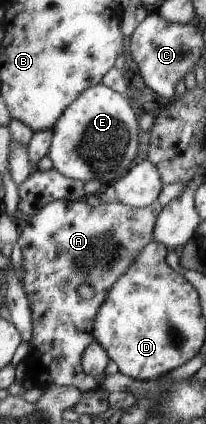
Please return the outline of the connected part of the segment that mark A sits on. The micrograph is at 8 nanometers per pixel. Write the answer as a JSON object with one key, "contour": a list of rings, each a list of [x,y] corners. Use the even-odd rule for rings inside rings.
{"contour":[[[173,182],[173,184],[167,184],[167,186],[163,187],[162,194],[159,194],[159,198],[146,206],[145,208],[133,208],[132,206],[127,206],[126,204],[119,202],[112,203],[102,203],[97,207],[91,207],[87,205],[84,201],[75,201],[75,202],[67,202],[63,200],[55,200],[55,202],[49,202],[47,206],[43,206],[37,214],[33,214],[29,220],[27,220],[27,224],[25,224],[25,228],[21,230],[21,234],[19,234],[18,243],[21,247],[22,252],[22,260],[23,260],[23,284],[25,285],[25,292],[27,292],[28,299],[31,302],[31,310],[32,310],[32,323],[33,330],[31,340],[28,342],[28,354],[26,359],[23,361],[25,363],[25,380],[31,380],[35,387],[39,388],[49,388],[51,386],[75,386],[81,392],[89,392],[90,390],[98,390],[99,389],[99,380],[94,378],[94,376],[89,376],[89,374],[85,374],[83,372],[82,365],[82,354],[83,350],[91,344],[91,342],[95,341],[95,337],[92,333],[93,320],[95,320],[95,314],[99,312],[99,306],[105,302],[105,298],[107,298],[107,294],[109,294],[109,290],[111,290],[111,286],[115,284],[115,280],[117,278],[121,278],[123,274],[129,270],[129,266],[131,266],[131,262],[137,258],[137,254],[139,254],[139,250],[143,250],[143,246],[147,246],[148,242],[154,240],[153,231],[154,226],[158,217],[158,214],[163,210],[163,207],[171,202],[174,198],[177,198],[179,194],[187,188],[188,182]],[[81,284],[89,284],[89,286],[93,287],[95,292],[93,298],[90,300],[83,300],[77,294],[77,288],[81,286]]]}

